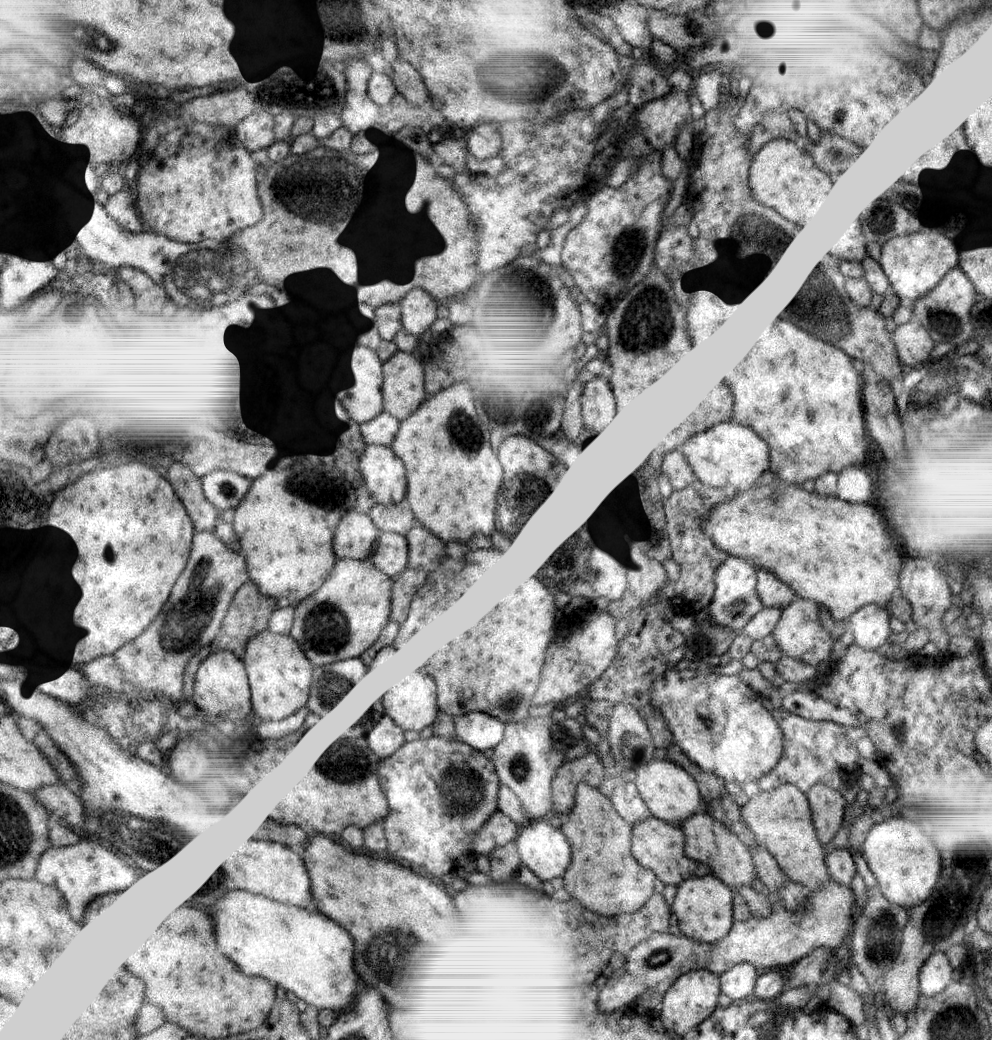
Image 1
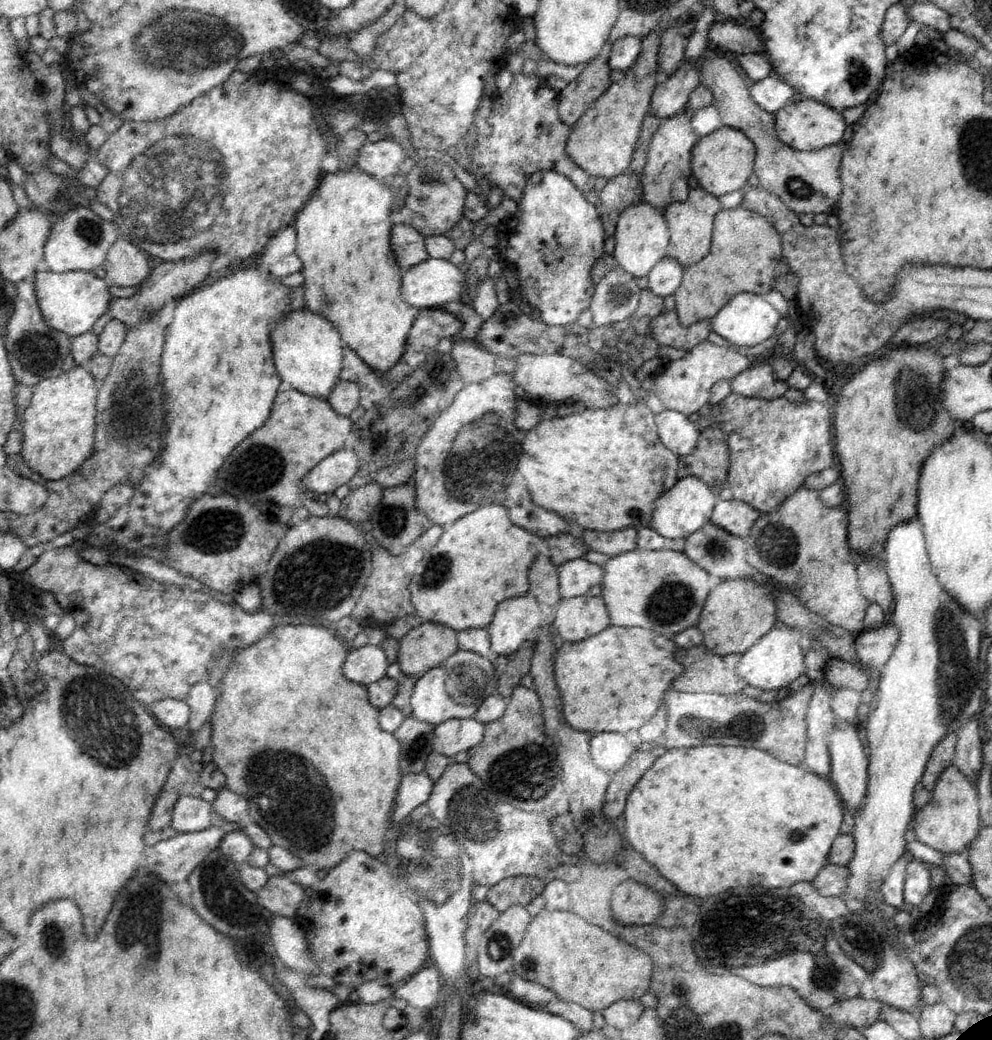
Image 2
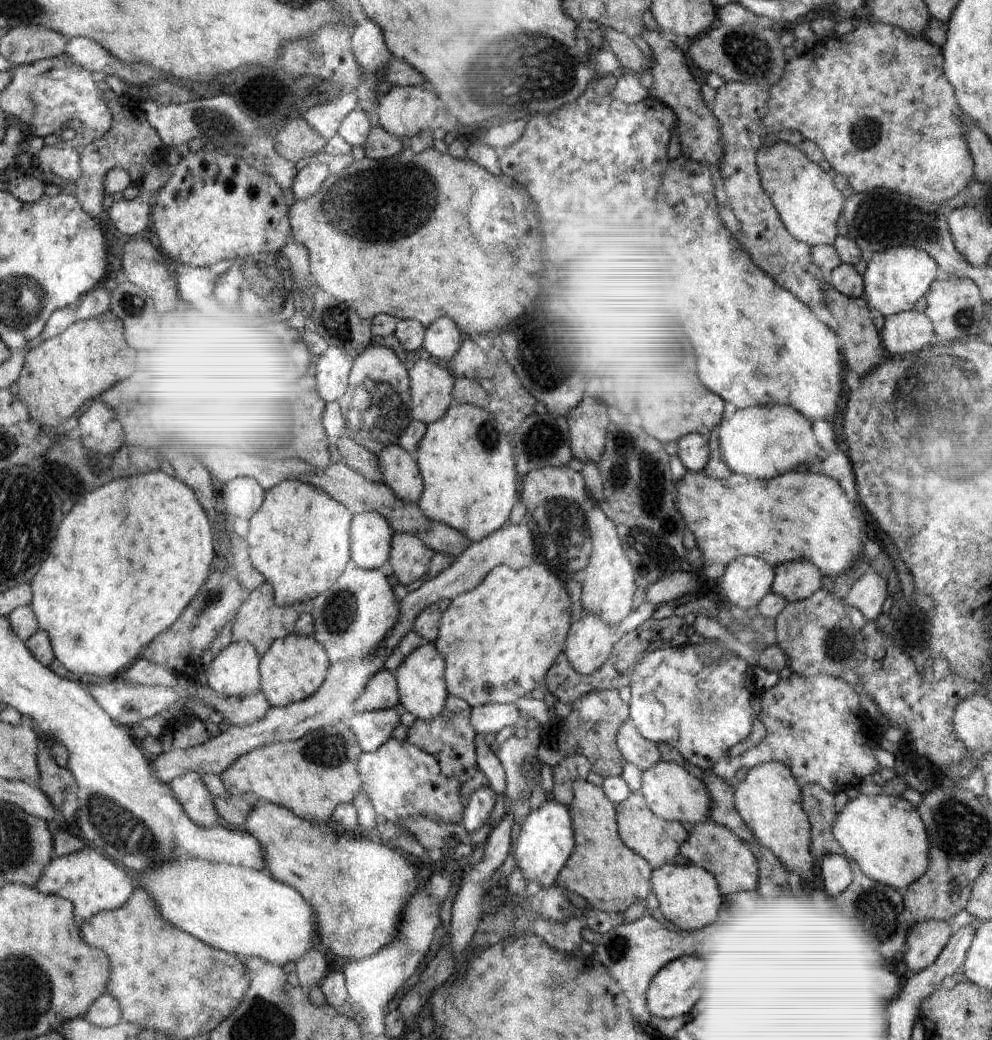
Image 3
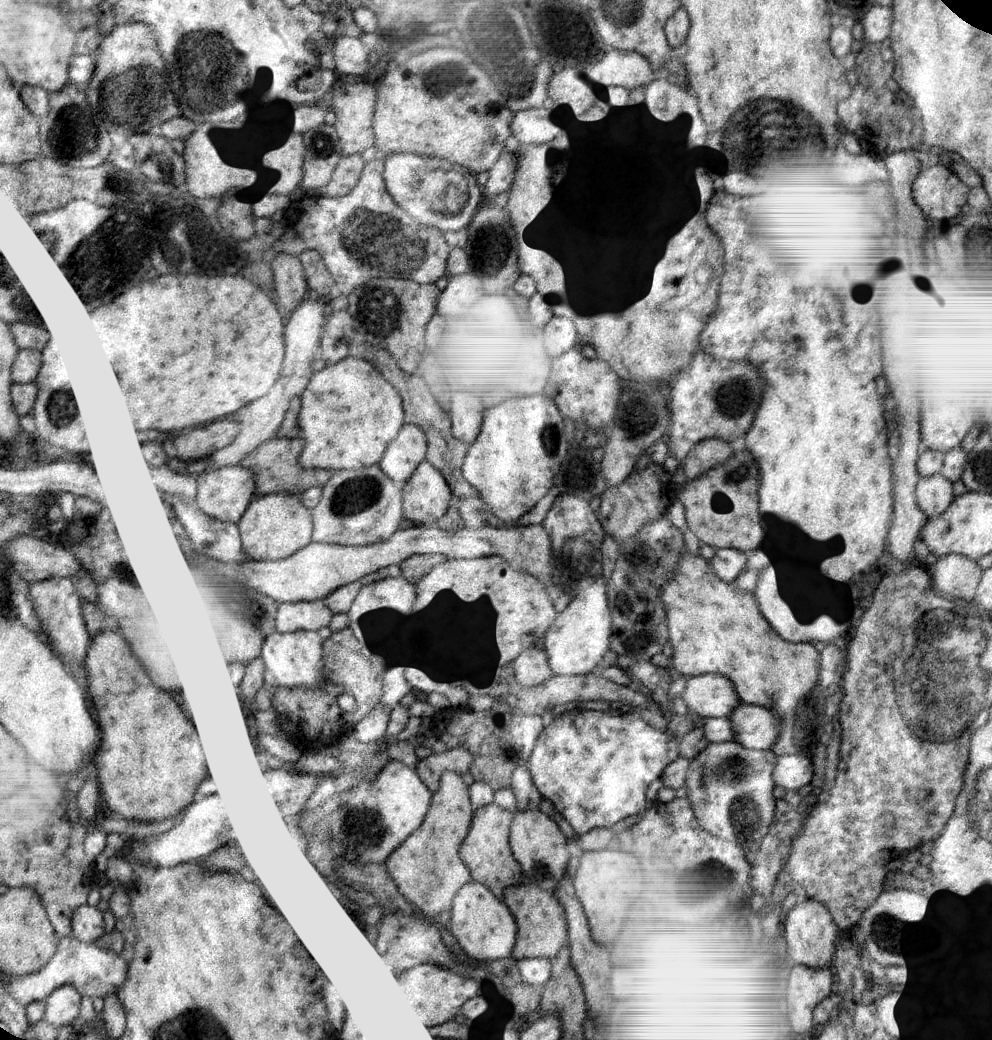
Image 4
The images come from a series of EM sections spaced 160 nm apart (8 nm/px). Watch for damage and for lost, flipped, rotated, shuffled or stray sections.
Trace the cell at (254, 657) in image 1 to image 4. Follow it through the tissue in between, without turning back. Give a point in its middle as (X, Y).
(274, 528)

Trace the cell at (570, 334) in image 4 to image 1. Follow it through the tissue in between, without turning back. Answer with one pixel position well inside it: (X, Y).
(418, 312)

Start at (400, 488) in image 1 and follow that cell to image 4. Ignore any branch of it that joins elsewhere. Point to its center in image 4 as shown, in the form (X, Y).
(467, 416)

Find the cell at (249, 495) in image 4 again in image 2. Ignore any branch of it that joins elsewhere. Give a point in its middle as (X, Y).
(776, 660)

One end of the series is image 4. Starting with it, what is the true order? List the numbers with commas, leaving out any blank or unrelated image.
4, 3, 2, 1

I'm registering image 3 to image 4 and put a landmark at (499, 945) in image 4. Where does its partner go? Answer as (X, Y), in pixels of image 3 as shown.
(708, 905)

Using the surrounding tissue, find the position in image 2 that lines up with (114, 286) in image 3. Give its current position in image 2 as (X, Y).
(489, 968)

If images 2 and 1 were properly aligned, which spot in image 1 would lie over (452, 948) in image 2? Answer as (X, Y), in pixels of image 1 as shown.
(140, 255)

